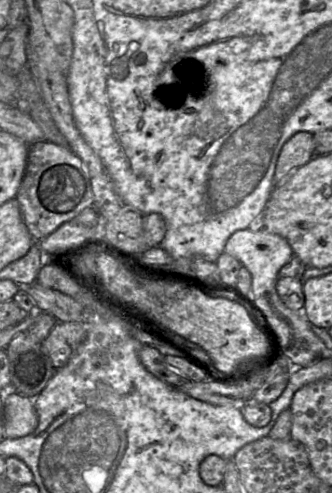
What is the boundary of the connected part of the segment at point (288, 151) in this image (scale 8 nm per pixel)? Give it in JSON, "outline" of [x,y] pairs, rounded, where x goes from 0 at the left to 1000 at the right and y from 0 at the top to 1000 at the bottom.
{"outline":[[[934,268],[886,272],[849,298],[828,349],[825,379],[849,375],[877,349],[925,333],[946,318],[946,278]]]}

